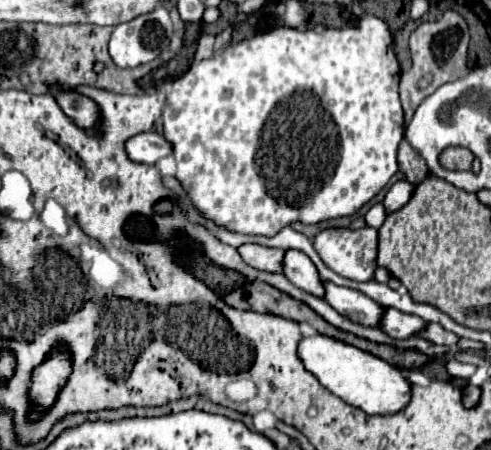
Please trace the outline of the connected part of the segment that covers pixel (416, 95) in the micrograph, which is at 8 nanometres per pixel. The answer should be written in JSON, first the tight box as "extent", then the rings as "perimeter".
{"extent":[400,10,470,122],"perimeter":[[[448,10],[440,20],[434,22],[422,22],[412,34],[410,34],[410,52],[412,52],[412,68],[402,74],[400,80],[400,100],[404,106],[404,120],[410,122],[410,116],[414,114],[414,108],[430,96],[438,86],[446,82],[454,82],[470,72],[468,66],[468,24],[466,20],[454,12]]]}

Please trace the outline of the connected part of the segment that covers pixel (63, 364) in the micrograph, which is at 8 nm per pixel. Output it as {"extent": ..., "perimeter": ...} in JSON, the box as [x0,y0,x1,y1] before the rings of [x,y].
{"extent":[30,350,70,418],"perimeter":[[[54,350],[44,364],[34,370],[30,380],[30,398],[36,404],[36,412],[32,418],[38,418],[42,410],[54,404],[54,396],[58,396],[58,388],[62,388],[62,380],[70,374],[70,358],[66,350]]]}

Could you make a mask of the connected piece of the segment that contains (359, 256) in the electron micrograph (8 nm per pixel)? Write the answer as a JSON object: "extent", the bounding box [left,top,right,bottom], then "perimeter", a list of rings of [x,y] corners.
{"extent":[314,228,378,282],"perimeter":[[[332,228],[322,230],[314,238],[314,248],[324,260],[328,268],[332,268],[336,274],[356,280],[356,282],[368,282],[374,280],[376,270],[376,254],[378,254],[378,230],[374,228],[362,228],[362,230],[350,230],[350,228]]]}

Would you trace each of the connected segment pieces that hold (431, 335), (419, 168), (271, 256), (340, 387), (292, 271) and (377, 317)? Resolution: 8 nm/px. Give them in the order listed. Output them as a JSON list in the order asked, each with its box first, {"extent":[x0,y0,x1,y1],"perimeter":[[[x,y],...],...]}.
[{"extent":[420,324,458,348],"perimeter":[[[430,324],[430,328],[426,328],[426,332],[420,332],[420,336],[434,344],[444,344],[444,346],[452,346],[452,348],[458,344],[458,336],[444,330],[440,324]]]},{"extent":[398,140,428,184],"perimeter":[[[402,140],[398,148],[398,166],[412,184],[420,184],[428,176],[426,162],[410,148],[410,144],[406,144],[406,140]]]},{"extent":[238,244,284,272],"perimeter":[[[244,244],[238,248],[244,262],[256,270],[266,272],[282,272],[284,266],[284,252],[280,248],[266,248],[258,244]]]},{"extent":[296,334,410,414],"perimeter":[[[314,334],[298,342],[296,354],[304,368],[314,374],[324,388],[342,398],[346,404],[364,410],[366,414],[394,414],[400,412],[410,400],[410,384],[400,374],[400,370],[356,346],[330,336]]]},{"extent":[284,252,324,298],"perimeter":[[[286,252],[284,276],[300,290],[304,290],[316,298],[324,298],[324,282],[320,278],[316,266],[312,264],[312,260],[308,256],[302,256],[302,252]]]},{"extent":[326,282,386,328],"perimeter":[[[326,282],[326,302],[342,316],[368,328],[380,328],[386,314],[386,308],[368,298],[366,294],[352,288],[336,286],[332,282]]]}]

